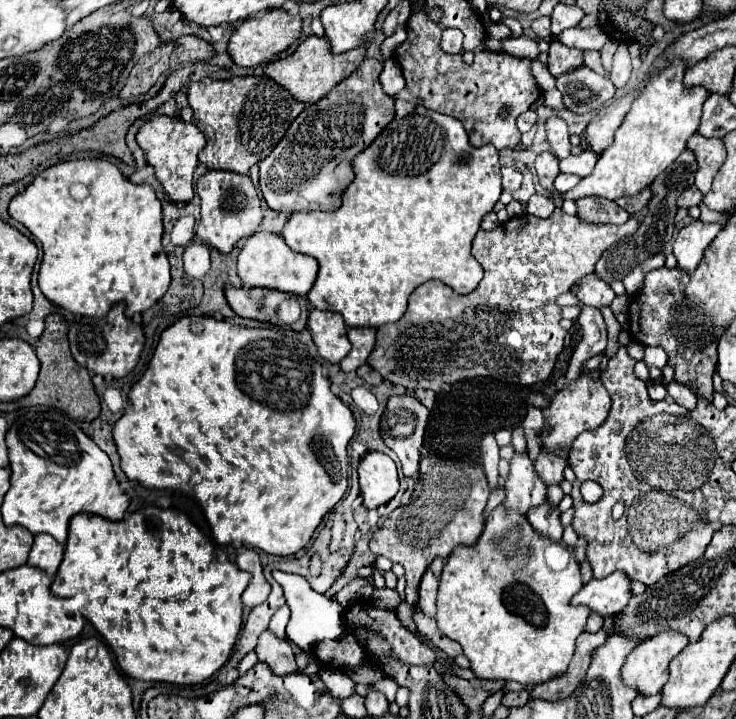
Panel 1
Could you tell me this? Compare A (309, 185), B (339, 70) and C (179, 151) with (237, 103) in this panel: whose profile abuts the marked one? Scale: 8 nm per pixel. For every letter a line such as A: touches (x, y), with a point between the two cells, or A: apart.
A: touches (283, 135)
B: touches (285, 88)
C: touches (203, 136)

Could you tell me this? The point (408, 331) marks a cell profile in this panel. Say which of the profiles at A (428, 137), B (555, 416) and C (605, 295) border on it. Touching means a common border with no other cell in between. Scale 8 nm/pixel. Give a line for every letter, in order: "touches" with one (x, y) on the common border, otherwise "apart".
A: touches (444, 283)
B: apart
C: touches (582, 276)

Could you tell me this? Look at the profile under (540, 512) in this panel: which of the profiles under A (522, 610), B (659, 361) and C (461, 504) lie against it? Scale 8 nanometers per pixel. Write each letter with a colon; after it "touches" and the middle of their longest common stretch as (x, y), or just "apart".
A: touches (533, 527)
B: apart
C: apart

